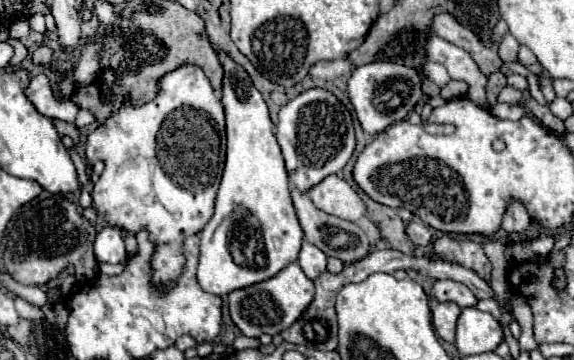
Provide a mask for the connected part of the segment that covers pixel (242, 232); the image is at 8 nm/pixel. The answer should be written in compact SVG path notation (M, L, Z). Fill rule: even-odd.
M216 48L224 68L222 106L226 112L226 164L216 196L216 210L200 232L198 284L216 296L276 276L300 252L304 232L290 200L288 174L280 144L274 136L268 106L248 72L222 48Z

